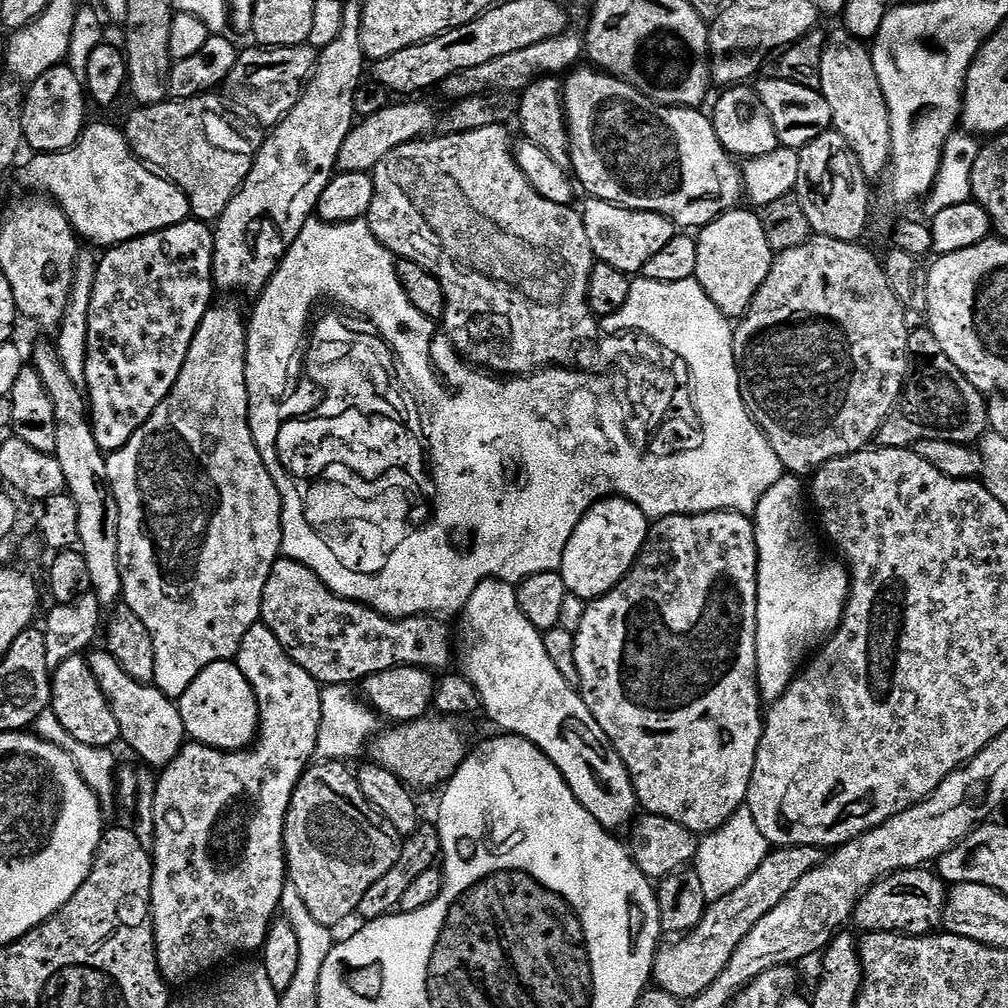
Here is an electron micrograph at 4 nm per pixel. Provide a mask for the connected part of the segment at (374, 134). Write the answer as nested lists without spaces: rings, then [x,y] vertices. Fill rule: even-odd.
[[[408,98],[403,102],[389,103],[388,107],[378,110],[378,114],[370,114],[370,118],[353,123],[346,134],[346,142],[342,142],[342,150],[338,150],[337,169],[371,174],[390,150],[398,150],[398,146],[406,146],[411,140],[427,137],[436,127],[438,112],[420,100],[423,99]]]

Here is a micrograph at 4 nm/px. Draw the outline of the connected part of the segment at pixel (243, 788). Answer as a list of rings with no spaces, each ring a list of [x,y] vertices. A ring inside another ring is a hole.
[[[258,622],[253,628],[246,630],[246,638],[242,638],[240,653],[235,656],[234,662],[240,667],[246,682],[252,688],[256,705],[260,711],[258,739],[251,746],[239,752],[220,752],[205,744],[185,743],[184,749],[163,768],[157,779],[157,794],[154,798],[154,834],[156,837],[150,853],[152,857],[152,933],[156,939],[156,957],[160,973],[172,986],[188,984],[191,980],[206,975],[211,968],[226,963],[227,960],[233,959],[232,961],[235,961],[237,958],[247,957],[244,956],[247,952],[259,953],[263,949],[268,929],[271,928],[274,917],[281,911],[280,898],[286,883],[286,857],[284,855],[286,814],[294,790],[316,754],[318,730],[322,722],[321,684],[313,676],[306,674],[306,670],[302,670],[302,666],[298,666],[298,662],[290,659],[286,650],[282,650],[278,638],[274,638],[272,631],[262,622]]]

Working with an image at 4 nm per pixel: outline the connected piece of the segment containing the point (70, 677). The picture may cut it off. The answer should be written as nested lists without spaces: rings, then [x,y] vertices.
[[[83,655],[66,658],[53,671],[50,710],[62,722],[62,730],[86,746],[111,749],[112,743],[120,740],[118,718],[114,718],[114,710],[110,710],[110,702],[106,702],[106,694],[102,694],[102,686],[98,686],[98,678]]]

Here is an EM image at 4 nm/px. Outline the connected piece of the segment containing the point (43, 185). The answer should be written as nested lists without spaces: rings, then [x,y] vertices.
[[[89,123],[73,148],[64,152],[42,152],[31,158],[33,160],[24,172],[25,182],[32,187],[29,189],[55,200],[72,223],[77,237],[81,241],[89,240],[92,244],[101,244],[101,249],[107,250],[151,232],[161,232],[164,228],[189,219],[190,209],[186,194],[182,194],[182,190],[178,190],[178,186],[174,186],[165,176],[137,160],[123,131],[117,125],[115,128],[112,124]]]

